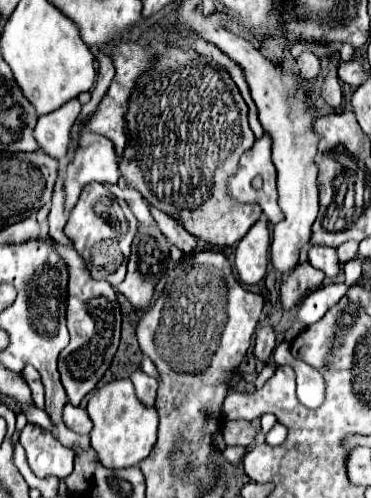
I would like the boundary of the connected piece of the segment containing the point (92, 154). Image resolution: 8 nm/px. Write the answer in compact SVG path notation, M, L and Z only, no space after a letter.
M89 130L79 132L79 144L65 170L65 212L71 212L89 182L117 184L119 168L111 140Z

